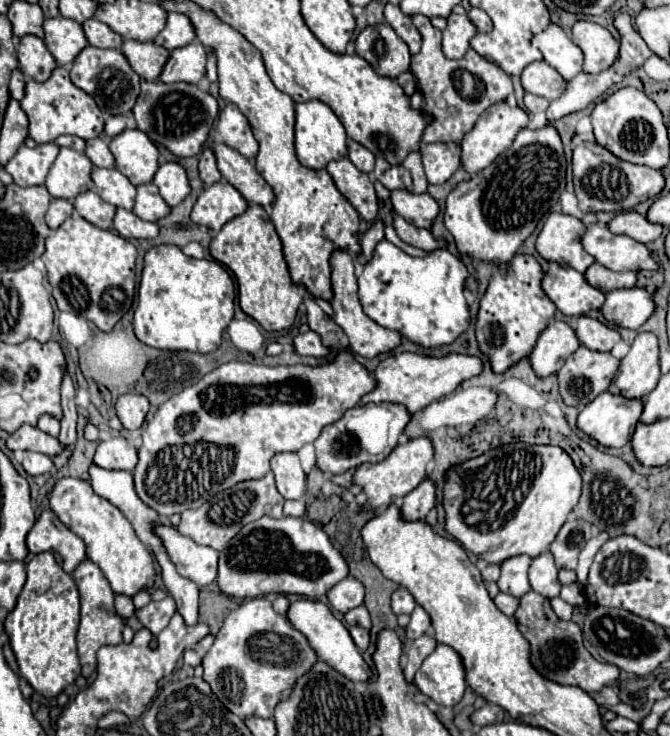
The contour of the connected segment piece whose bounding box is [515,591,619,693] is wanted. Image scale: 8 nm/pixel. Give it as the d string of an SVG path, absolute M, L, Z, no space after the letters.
M527 591L521 597L521 605L515 613L515 621L517 621L519 631L531 645L531 663L543 677L547 677L555 683L561 683L561 685L581 687L587 693L595 693L603 685L619 679L619 669L615 665L595 661L589 655L589 651L583 647L581 627L575 625L573 621L559 619L551 609L549 599L539 597L539 593Z

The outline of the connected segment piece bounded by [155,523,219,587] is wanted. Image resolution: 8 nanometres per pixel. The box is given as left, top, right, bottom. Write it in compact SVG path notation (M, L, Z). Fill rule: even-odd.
M159 523L155 535L163 537L163 547L171 557L177 573L195 581L199 587L209 585L217 577L217 551L211 547L201 547L189 537L183 537L175 527Z

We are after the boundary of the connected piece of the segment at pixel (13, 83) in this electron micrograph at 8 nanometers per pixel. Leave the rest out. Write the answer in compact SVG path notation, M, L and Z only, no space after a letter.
M19 69L11 71L11 81L9 81L9 93L13 99L21 101L23 99L23 87L25 87L25 75Z

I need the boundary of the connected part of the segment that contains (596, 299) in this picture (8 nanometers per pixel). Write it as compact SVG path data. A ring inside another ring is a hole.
M551 263L545 273L543 291L563 315L587 315L591 309L601 309L605 301L599 289L587 285L583 273L559 263Z

